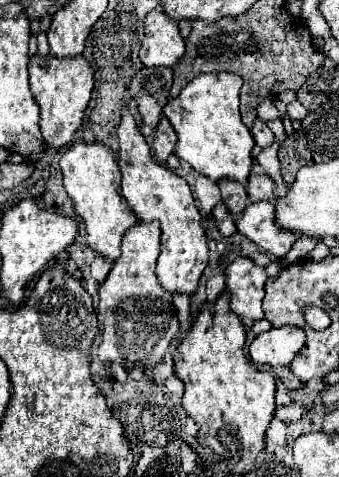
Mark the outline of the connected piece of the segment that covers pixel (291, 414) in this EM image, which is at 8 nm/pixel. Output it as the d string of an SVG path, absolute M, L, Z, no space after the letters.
M292 402L290 406L280 406L278 410L276 410L276 420L280 420L280 422L286 422L286 424L290 424L290 422L298 422L300 420L300 416L302 416L302 412L304 412L304 408L302 408L302 404L296 404L296 402Z

